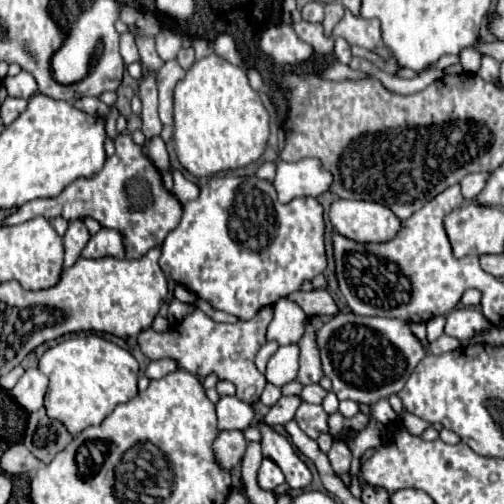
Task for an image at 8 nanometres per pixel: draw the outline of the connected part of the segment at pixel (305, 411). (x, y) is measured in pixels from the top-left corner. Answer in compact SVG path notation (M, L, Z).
M302 402L300 408L296 410L296 422L300 426L300 430L310 436L310 438L318 438L322 432L328 432L328 414L324 412L324 408L320 404L308 404Z

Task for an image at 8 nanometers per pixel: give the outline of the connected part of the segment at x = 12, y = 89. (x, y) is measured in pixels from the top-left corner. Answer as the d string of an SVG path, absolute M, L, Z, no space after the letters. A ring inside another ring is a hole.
M20 72L14 78L6 76L6 90L8 90L8 96L14 96L14 98L30 98L38 90L38 84L30 72Z

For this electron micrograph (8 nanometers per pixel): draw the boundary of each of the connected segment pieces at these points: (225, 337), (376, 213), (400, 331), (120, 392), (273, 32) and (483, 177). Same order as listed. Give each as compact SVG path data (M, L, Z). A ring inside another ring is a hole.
M262 308L252 320L236 322L236 324L218 324L202 310L192 312L176 330L168 330L158 334L154 330L144 330L138 334L140 350L146 358L172 358L176 360L180 370L186 370L198 378L208 374L216 374L220 380L228 380L236 386L238 398L244 402L254 402L260 398L266 378L254 366L256 352L262 344L266 344L266 328L272 318L272 308ZM192 322L192 324L190 324Z
M336 200L328 216L342 236L356 242L386 242L400 230L396 214L376 202Z
M352 312L336 314L332 320L324 322L324 326L316 332L316 344L320 350L324 374L332 380L332 392L338 396L338 400L354 400L362 404L376 404L378 400L400 392L416 364L426 356L424 346L410 332L406 322L396 318L366 318Z
M96 334L72 336L58 346L48 348L40 360L38 370L48 376L48 390L44 408L50 418L60 420L70 434L80 434L88 426L98 426L118 404L132 400L138 394L138 362L136 358Z
M270 26L258 42L260 50L276 64L300 64L312 56L312 46L302 42L292 26Z
M478 172L478 174L468 174L468 176L460 182L462 196L464 196L468 202L472 202L472 200L476 198L476 194L484 188L486 180L488 180L488 174L484 174L484 172Z

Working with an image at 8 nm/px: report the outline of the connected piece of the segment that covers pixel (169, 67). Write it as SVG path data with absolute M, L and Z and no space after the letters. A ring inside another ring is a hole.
M176 60L164 62L162 70L156 72L156 82L158 82L158 112L160 112L160 120L162 124L172 124L172 90L176 86L178 80L182 80L186 76L186 72L180 68L180 64Z

